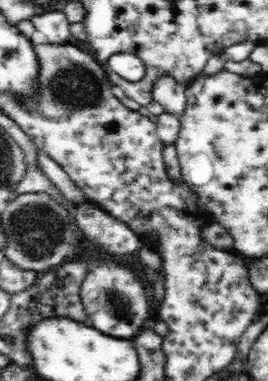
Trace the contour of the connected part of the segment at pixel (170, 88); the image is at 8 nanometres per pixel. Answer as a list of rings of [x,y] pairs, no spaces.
[[[163,75],[155,81],[151,94],[153,94],[153,100],[163,107],[165,113],[175,115],[178,119],[181,119],[183,111],[187,107],[184,89],[185,86],[177,79],[171,78],[170,75]]]

